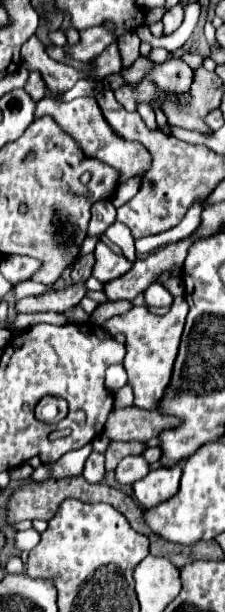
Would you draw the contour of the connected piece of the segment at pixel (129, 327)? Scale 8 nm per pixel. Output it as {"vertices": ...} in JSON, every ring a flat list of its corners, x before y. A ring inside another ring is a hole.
{"vertices":[[180,295,174,299,174,303,166,315,152,315,152,313,148,313,148,309,144,305,140,305,140,307,132,305,132,309,128,313,110,317,104,323,104,327,110,333,126,335,128,353,126,353,122,365,126,367,128,383,134,389,134,405,138,405,142,409,156,409,156,405,170,381,170,375,172,375,172,365,174,365,176,353,178,353,186,315,188,315,188,303,186,303,184,295]]}

